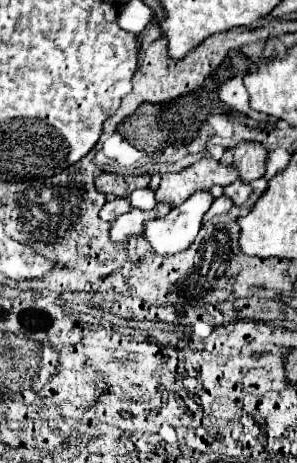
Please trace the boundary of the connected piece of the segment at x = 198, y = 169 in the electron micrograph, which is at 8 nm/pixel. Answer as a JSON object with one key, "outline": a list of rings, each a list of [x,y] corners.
{"outline":[[[201,158],[193,166],[183,168],[181,172],[169,172],[163,174],[163,180],[159,188],[155,190],[157,202],[173,202],[181,204],[187,196],[191,196],[197,190],[207,190],[213,184],[227,186],[239,178],[239,170],[235,164],[221,164],[213,158]]]}

